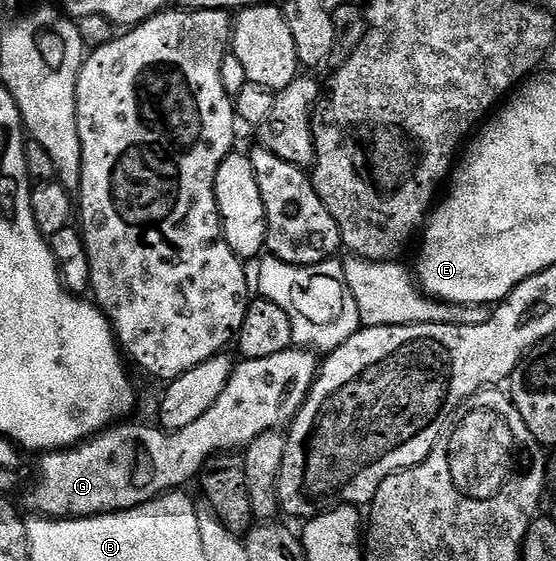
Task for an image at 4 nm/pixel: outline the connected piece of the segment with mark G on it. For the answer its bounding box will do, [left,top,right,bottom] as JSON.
[26,346,319,518]

